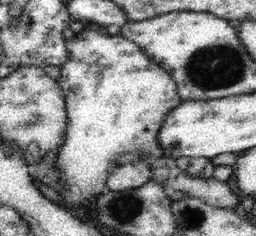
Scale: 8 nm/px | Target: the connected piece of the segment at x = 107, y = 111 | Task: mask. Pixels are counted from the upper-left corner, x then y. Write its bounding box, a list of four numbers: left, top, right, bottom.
[57,29,182,208]

